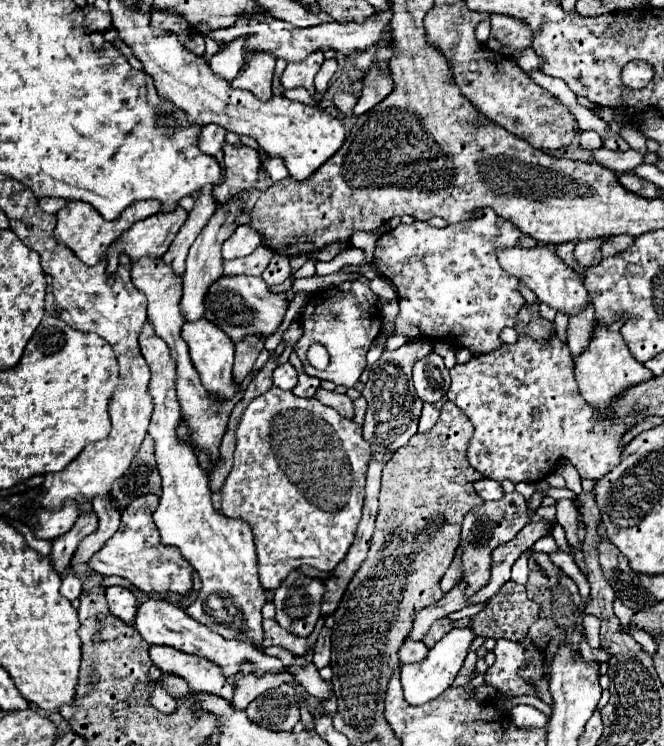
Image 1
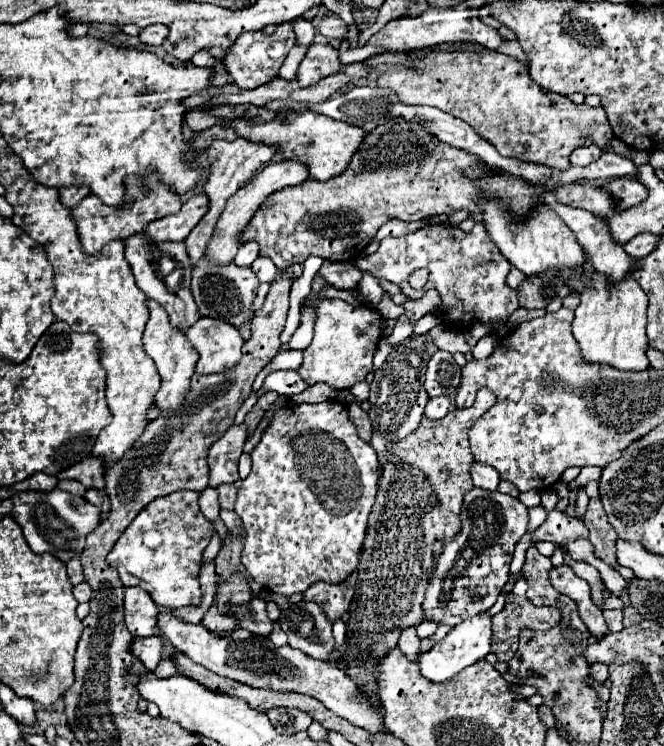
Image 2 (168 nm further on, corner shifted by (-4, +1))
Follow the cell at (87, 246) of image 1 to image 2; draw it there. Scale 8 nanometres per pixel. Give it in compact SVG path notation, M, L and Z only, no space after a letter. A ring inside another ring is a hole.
M150 175L150 177L128 177L128 189L126 189L126 203L122 207L106 207L100 203L96 195L88 195L82 203L78 203L72 209L72 221L76 223L80 245L88 255L96 255L108 241L120 239L126 241L128 237L140 233L150 221L156 221L160 217L178 213L182 207L182 201L178 195L174 195L168 187L162 187L162 183Z

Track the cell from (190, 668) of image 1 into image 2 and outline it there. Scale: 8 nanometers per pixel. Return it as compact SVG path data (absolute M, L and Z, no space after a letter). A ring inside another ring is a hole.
M144 637L144 639L134 639L132 643L132 653L150 669L154 671L164 655L164 645L160 637Z

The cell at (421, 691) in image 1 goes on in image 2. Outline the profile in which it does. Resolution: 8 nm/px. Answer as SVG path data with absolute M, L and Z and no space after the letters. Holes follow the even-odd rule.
M484 613L476 615L476 617L468 619L468 621L462 621L442 641L438 641L428 653L424 653L418 659L420 673L430 683L446 683L446 681L454 679L468 665L476 663L478 659L484 659L490 653L490 635L492 635L492 631L490 631L490 617L484 615Z

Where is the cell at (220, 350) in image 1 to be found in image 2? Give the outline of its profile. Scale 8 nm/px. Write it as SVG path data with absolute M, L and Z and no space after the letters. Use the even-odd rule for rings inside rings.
M200 317L188 331L186 331L188 341L192 343L192 347L198 351L200 359L196 363L196 373L200 375L210 375L210 373L222 373L232 369L238 361L240 361L240 347L244 343L240 331L228 323L220 323L216 319L208 319L208 317Z

